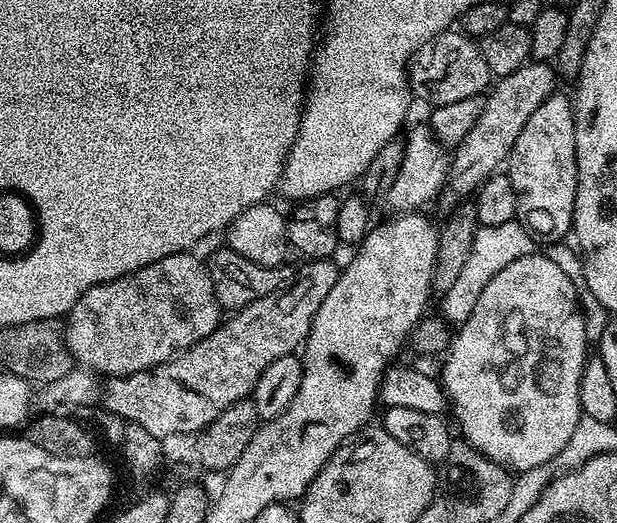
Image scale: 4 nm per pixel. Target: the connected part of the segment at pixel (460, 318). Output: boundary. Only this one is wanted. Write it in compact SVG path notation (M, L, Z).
M517 219L504 224L478 227L475 238L472 240L471 250L468 252L467 261L463 264L458 279L451 284L451 288L440 299L442 317L451 324L465 322L471 316L471 312L475 310L476 301L479 300L479 295L486 287L487 281L491 280L491 276L497 275L513 260L534 253L537 248L534 243L536 241L532 235Z

